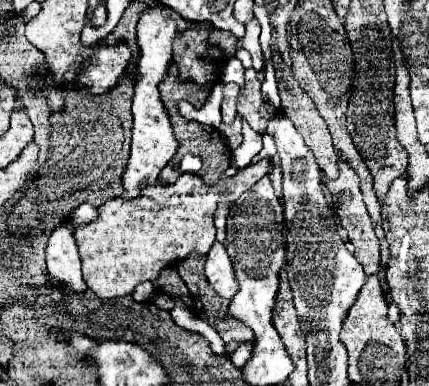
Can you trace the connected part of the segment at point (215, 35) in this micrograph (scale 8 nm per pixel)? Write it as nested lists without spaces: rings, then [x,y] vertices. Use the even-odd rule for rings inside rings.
[[[214,30],[214,32],[210,34],[210,42],[218,44],[218,46],[224,50],[226,58],[230,58],[230,56],[236,52],[236,38],[234,38],[230,32],[220,32],[220,30]]]

